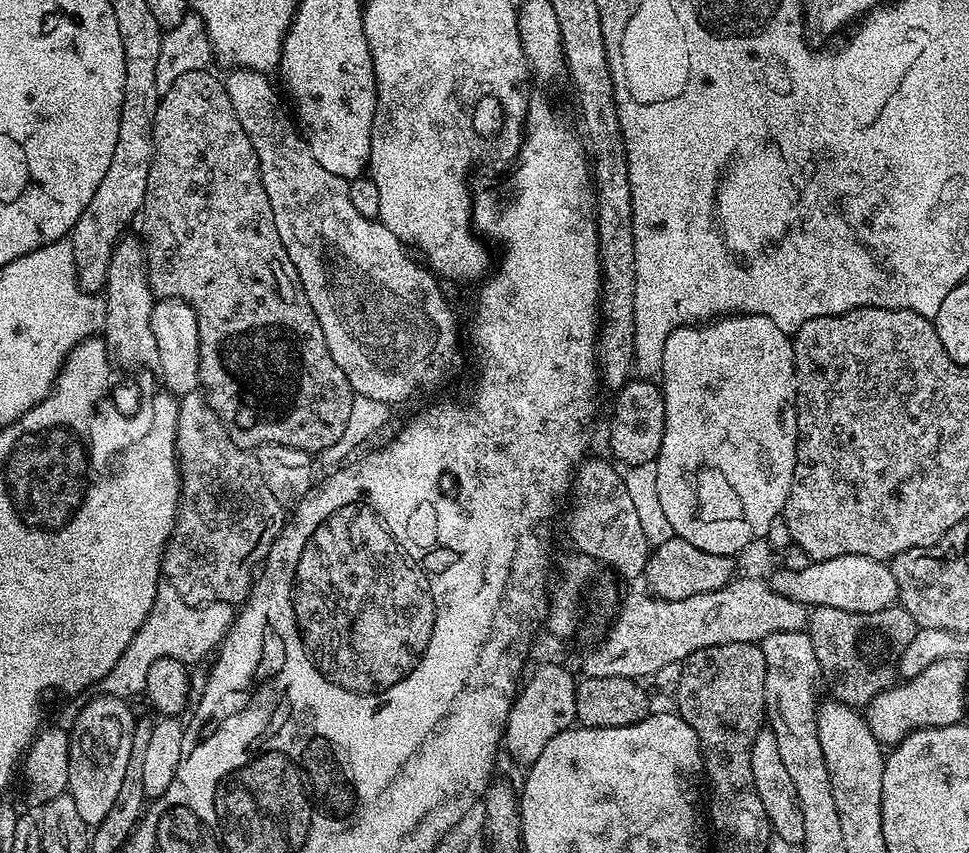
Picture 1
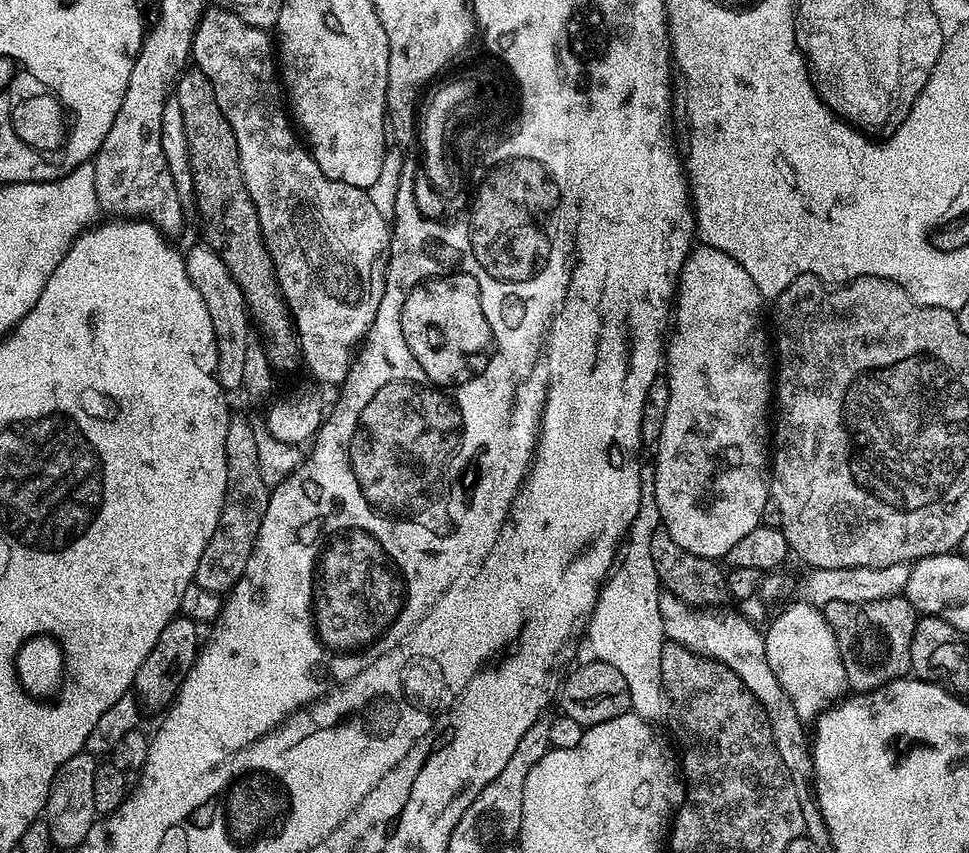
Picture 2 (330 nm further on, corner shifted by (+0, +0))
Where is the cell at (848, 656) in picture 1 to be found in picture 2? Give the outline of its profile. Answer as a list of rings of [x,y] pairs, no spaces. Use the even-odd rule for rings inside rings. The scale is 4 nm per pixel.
[[[891,596],[878,602],[830,602],[822,611],[842,654],[847,687],[853,693],[869,692],[895,680],[905,679],[912,667],[910,642],[918,619],[907,596]]]

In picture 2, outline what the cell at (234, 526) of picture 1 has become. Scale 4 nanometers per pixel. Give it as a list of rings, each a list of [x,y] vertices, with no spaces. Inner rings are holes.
[[[233,415],[228,421],[226,470],[226,498],[222,514],[218,518],[214,538],[206,542],[206,550],[202,550],[202,558],[198,558],[198,570],[194,581],[204,590],[217,594],[231,592],[238,578],[242,578],[246,562],[250,562],[250,554],[254,550],[254,542],[258,538],[258,530],[262,526],[270,495],[270,488],[262,482],[261,471],[258,470],[257,444],[248,425],[247,415]]]

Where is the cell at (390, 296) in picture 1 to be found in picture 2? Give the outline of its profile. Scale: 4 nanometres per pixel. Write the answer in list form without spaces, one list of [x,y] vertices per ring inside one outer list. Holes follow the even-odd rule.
[[[209,7],[198,22],[190,60],[210,78],[214,98],[218,98],[218,110],[226,114],[226,122],[234,130],[242,178],[258,214],[264,245],[274,262],[280,293],[296,328],[303,367],[308,367],[322,383],[339,386],[348,377],[354,349],[367,337],[374,314],[378,314],[378,302],[382,302],[392,237],[390,222],[378,214],[365,189],[326,178],[318,170],[318,162],[314,162],[311,151],[294,131],[278,75],[274,40],[265,29],[242,22],[242,18],[226,8]]]

